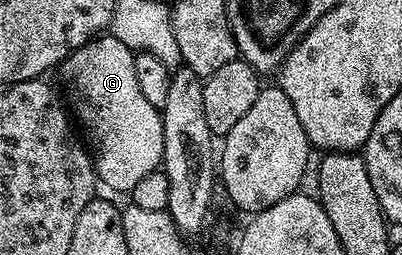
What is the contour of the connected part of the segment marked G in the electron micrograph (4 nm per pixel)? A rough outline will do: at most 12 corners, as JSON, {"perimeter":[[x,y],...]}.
{"perimeter":[[111,35],[59,66],[98,182],[132,194],[164,159],[162,110]]}

